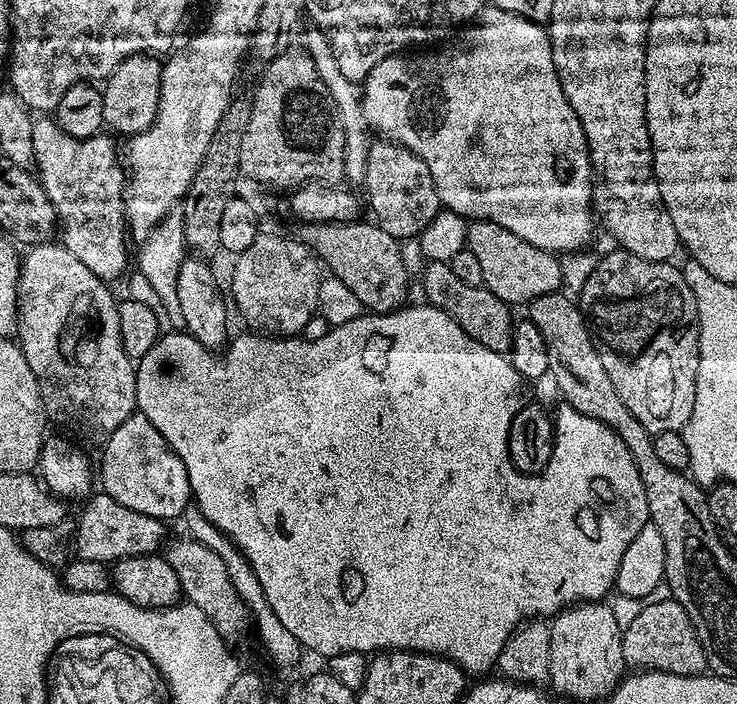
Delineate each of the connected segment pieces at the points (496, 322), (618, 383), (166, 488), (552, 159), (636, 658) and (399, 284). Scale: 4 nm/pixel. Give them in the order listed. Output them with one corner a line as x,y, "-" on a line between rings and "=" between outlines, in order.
429,260
423,266
425,268
420,276
420,284
424,287
423,299
427,303
450,314
450,318
454,318
454,322
458,322
458,326
462,326
462,330
474,338
474,342
482,342
482,346
495,352
511,353
514,315
513,309
504,304
502,298
498,298
486,287
466,286
466,282
454,274
449,261
=
617,247
616,252
608,252
596,264
596,269
584,280
584,289
578,295
578,303
581,312
592,334
592,339
596,341
596,349
602,358
602,366
606,366
606,374
610,374
610,382
614,382
614,390
618,390
618,398
626,402
626,410
646,426
646,430
651,432
653,437
662,434
663,431
676,431
683,433
684,427
690,422
690,414
694,414
694,394
696,393
696,383
698,382
698,362
700,361
700,328
698,322
698,310
694,302
694,294
690,294
690,286
686,286
686,278
679,267
675,268
675,263
666,260
647,260
638,258
638,254
630,254
626,249
=
140,411
132,413
114,434
103,441
104,457
100,460
100,480
102,490
114,502
122,502
122,506
130,506
130,510
138,510
138,514
146,514
155,520
171,522
175,516
184,512
192,500
190,482
186,474
186,466
168,449
166,438
154,430
150,418
=
485,6
476,15
475,20
461,27
448,42
445,48
440,48
437,52
416,50
411,54
387,56
374,66
374,70
370,70
370,74
362,82
362,105
368,128
385,140
401,144
406,150
418,154
422,162
426,162
426,170
430,170
430,178
434,178
438,198
447,211
456,212
469,221
494,222
510,230
510,234
518,234
518,238
526,238
530,246
538,246
553,254
572,252
575,248
586,247
592,240
592,220
594,224
592,159
588,153
588,143
586,134
582,130
582,122
578,122
578,114
574,114
574,106
570,106
562,90
562,82
554,66
554,54
550,46
547,27
543,23
527,20
513,12
507,12
495,6
=
674,599
646,606
638,618
626,626
623,634
622,654
629,669
698,676
708,668
708,659
696,628
690,622
690,614
686,614
686,610
=
304,222
299,225
301,228
298,236
316,253
322,261
323,267
331,275
336,276
342,282
346,282
346,286
350,286
350,290
354,290
354,294
358,294
361,309
367,310
369,313
395,312
396,309
405,307
406,301
409,299
409,297
407,298
408,264
404,261
403,250
400,249
403,248
401,241
396,240
390,234
386,234
386,230
382,230
375,222
360,223

